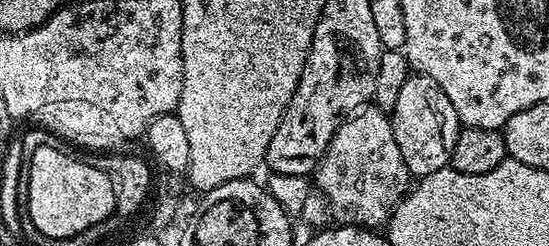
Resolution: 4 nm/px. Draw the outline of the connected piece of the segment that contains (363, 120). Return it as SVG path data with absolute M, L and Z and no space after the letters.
M365 106L347 117L340 129L334 134L326 154L316 165L314 188L324 195L328 212L340 226L363 226L369 230L380 230L387 225L389 218L410 191L410 173L402 162L398 142L394 138L389 113L380 112L374 106Z

